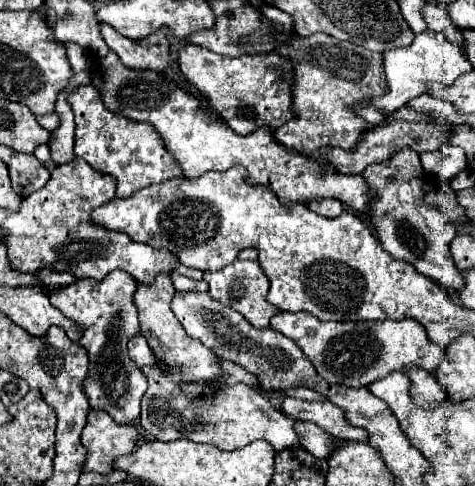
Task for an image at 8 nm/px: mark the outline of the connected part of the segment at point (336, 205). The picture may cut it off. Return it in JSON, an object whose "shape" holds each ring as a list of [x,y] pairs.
{"shape":[[[320,198],[320,200],[310,200],[308,202],[308,208],[320,216],[326,216],[326,218],[334,218],[342,212],[342,202],[340,200],[334,200],[334,198]]]}

